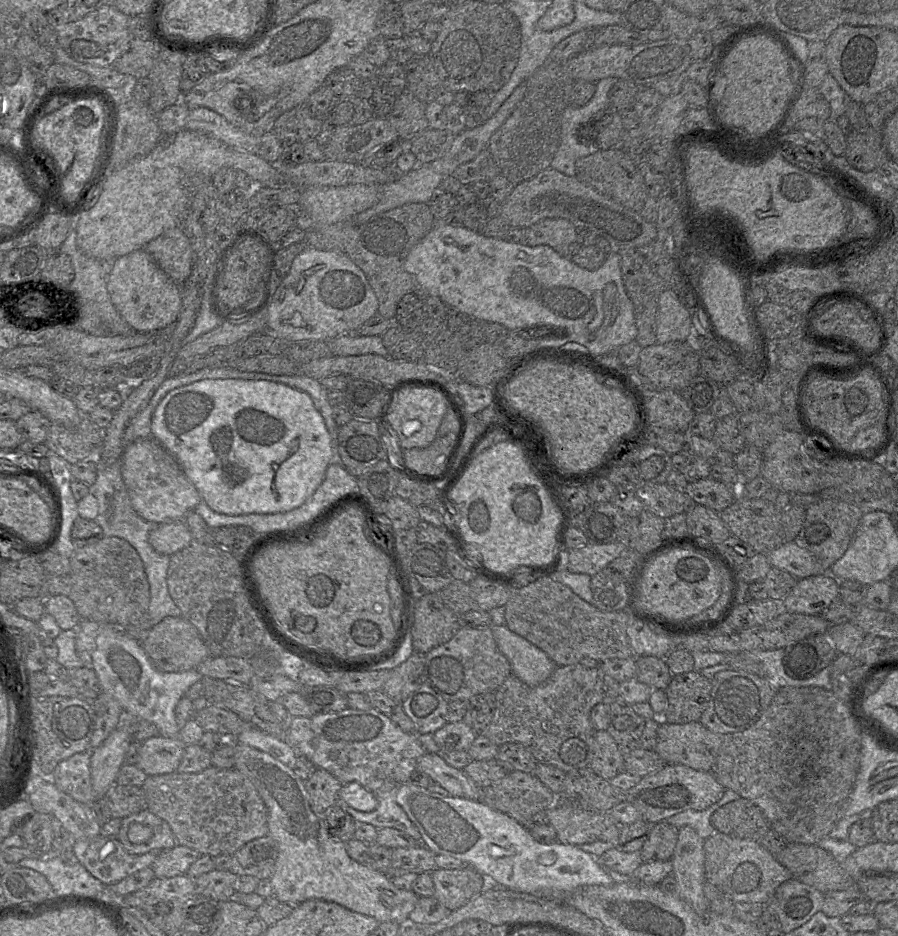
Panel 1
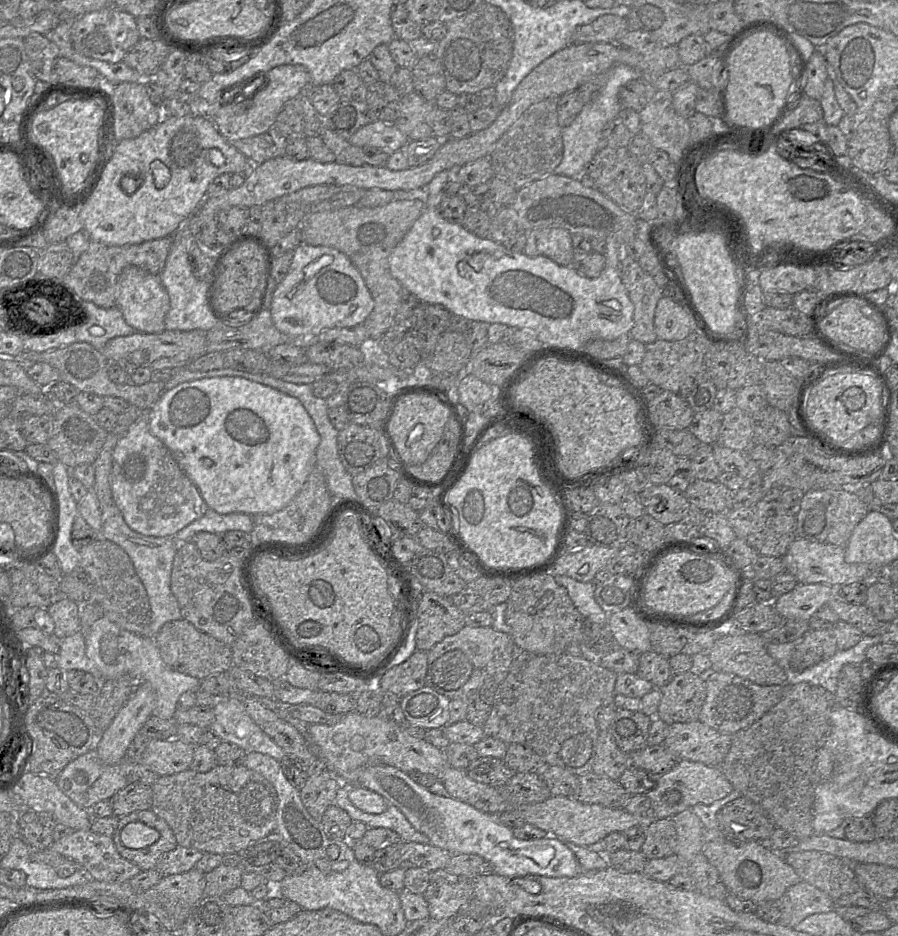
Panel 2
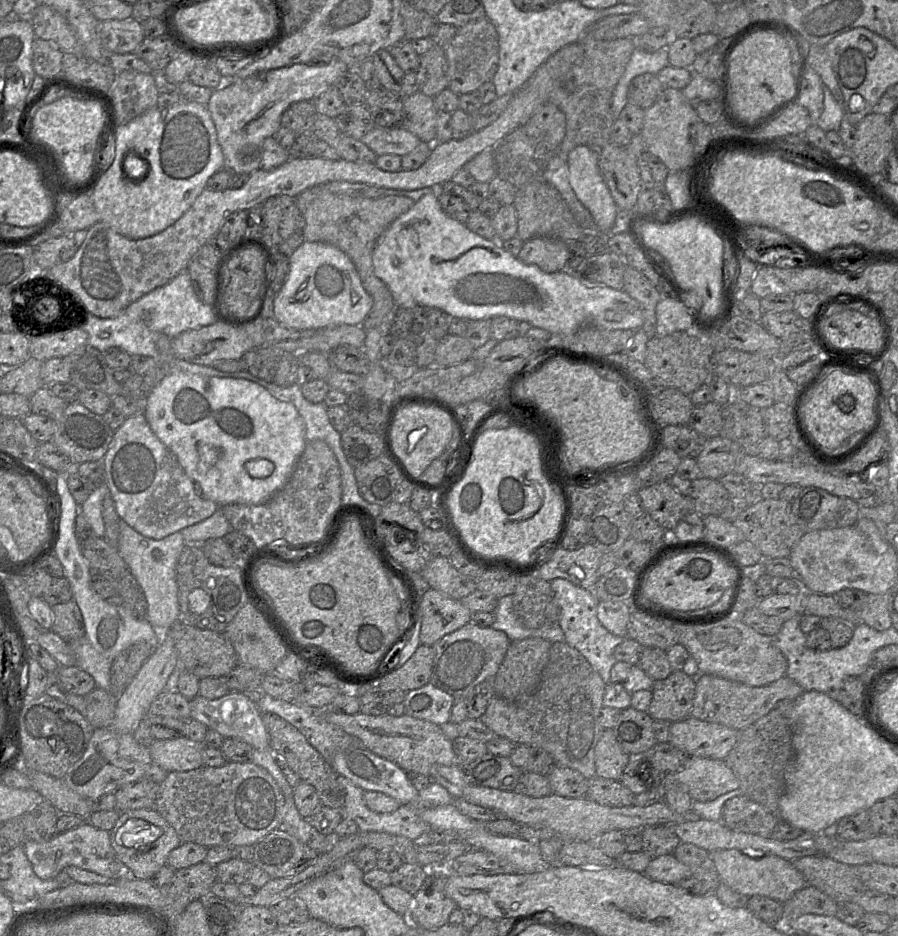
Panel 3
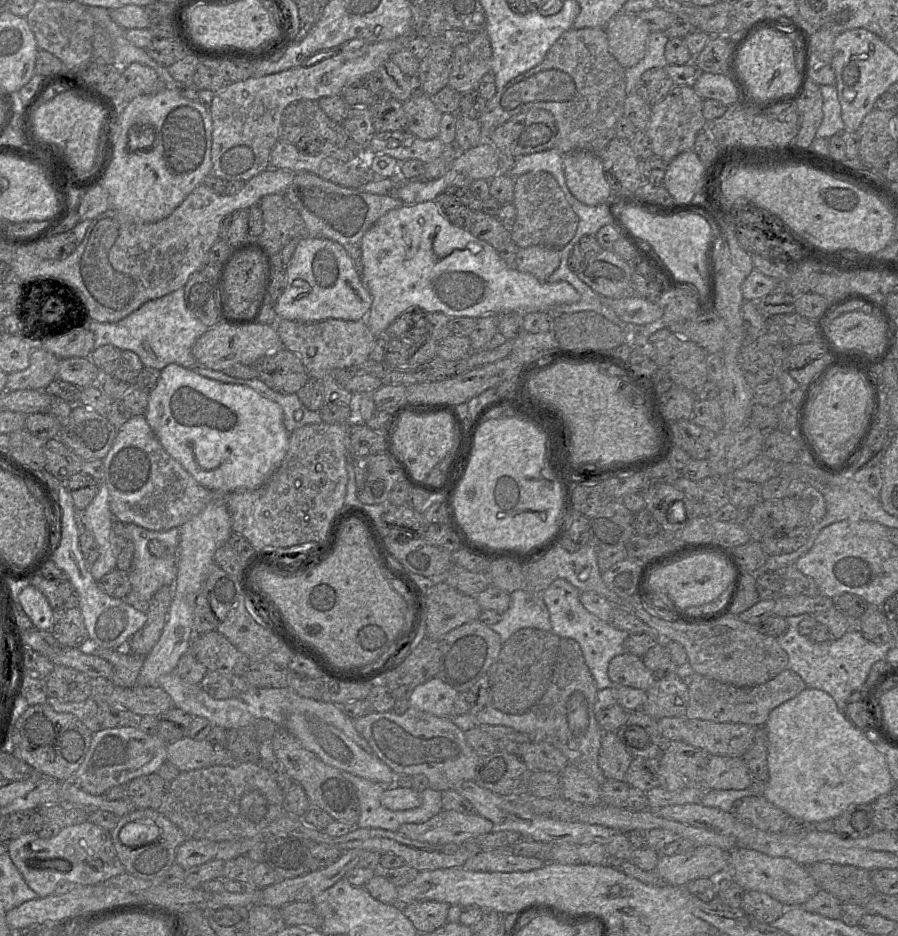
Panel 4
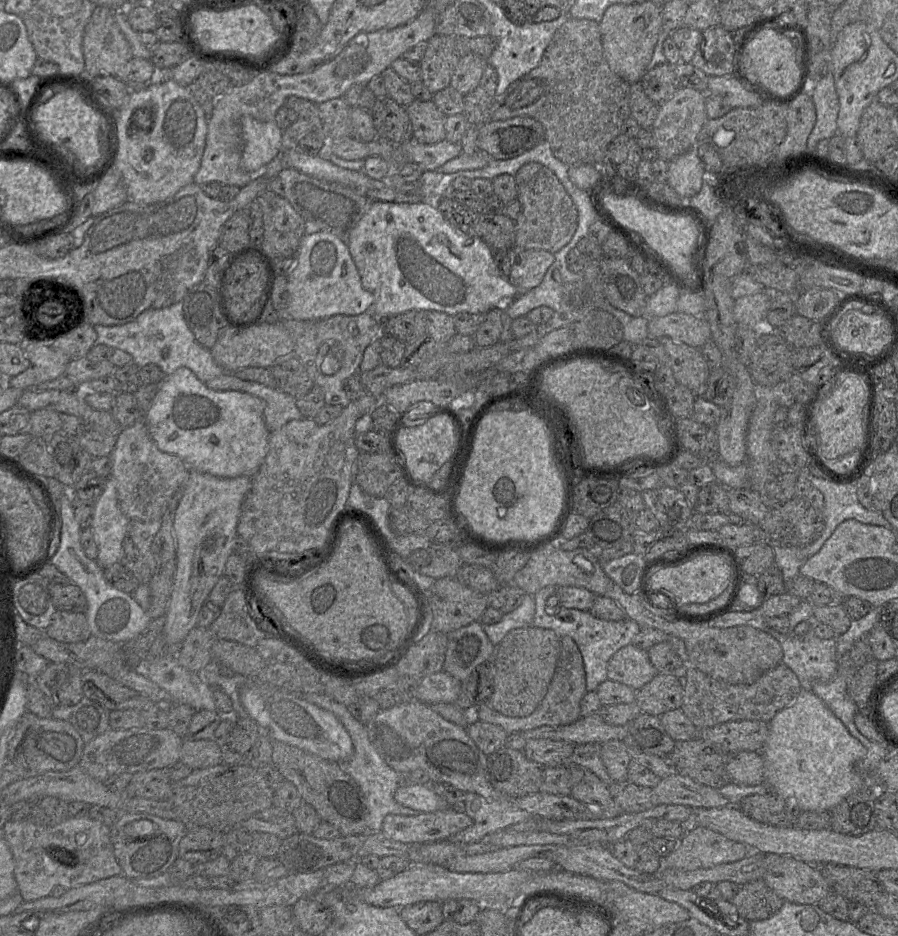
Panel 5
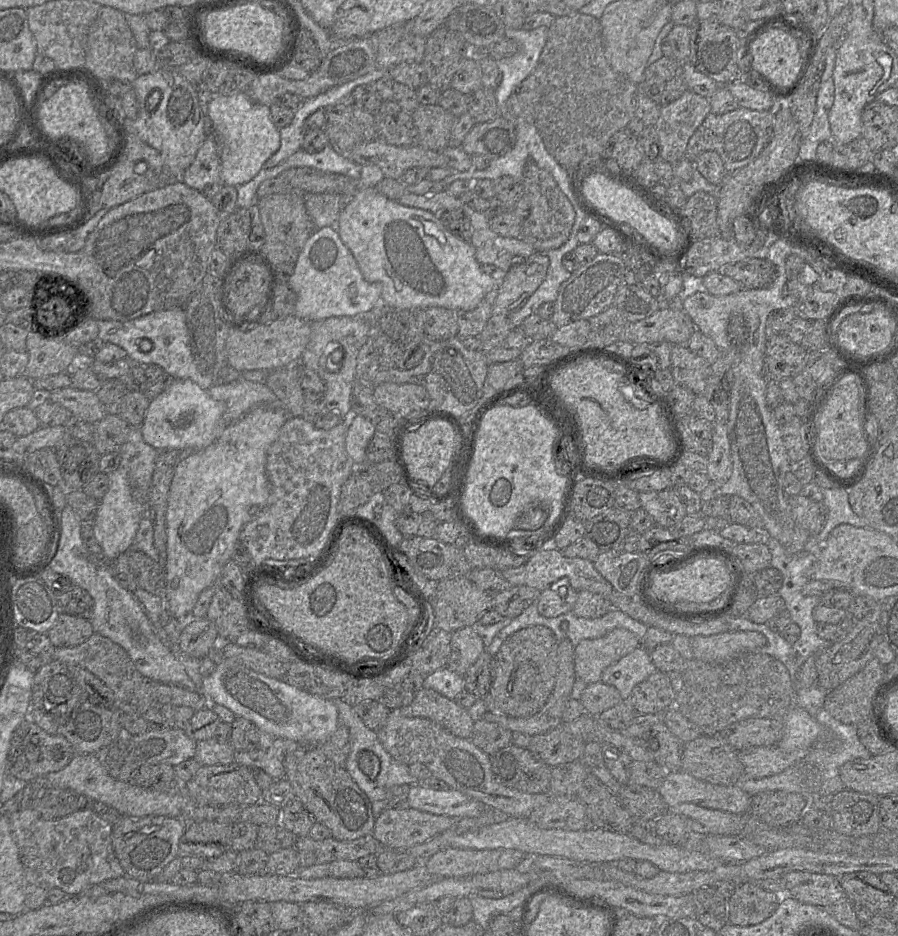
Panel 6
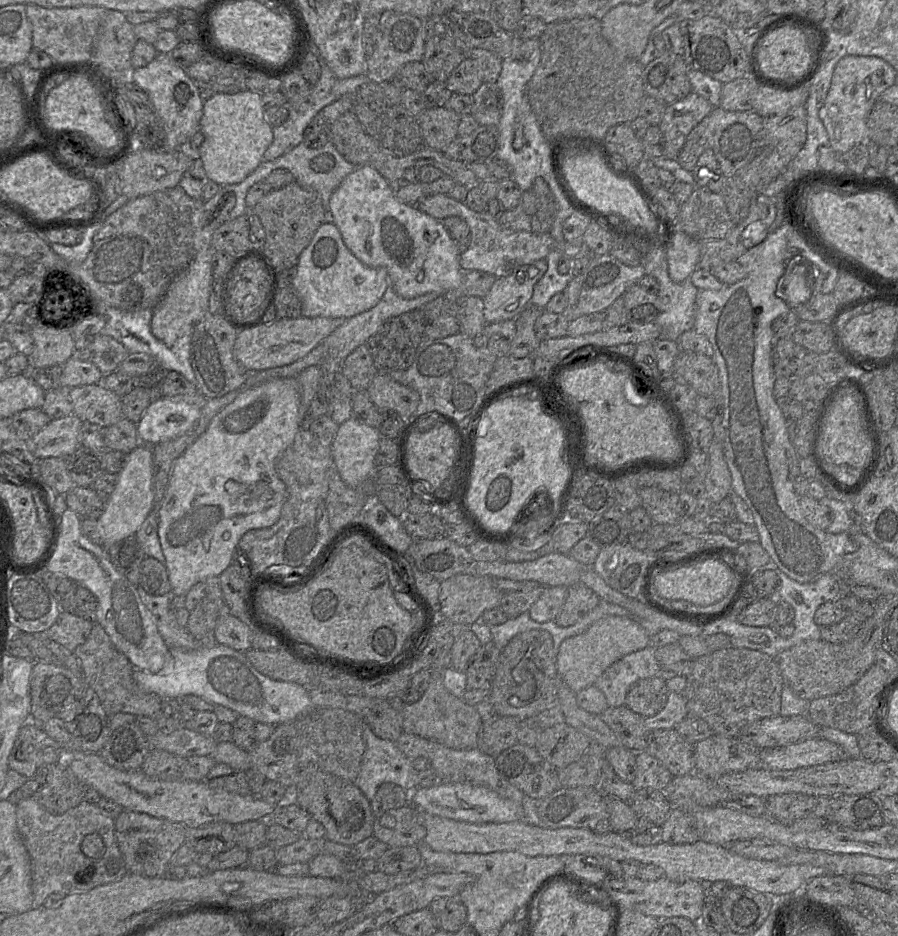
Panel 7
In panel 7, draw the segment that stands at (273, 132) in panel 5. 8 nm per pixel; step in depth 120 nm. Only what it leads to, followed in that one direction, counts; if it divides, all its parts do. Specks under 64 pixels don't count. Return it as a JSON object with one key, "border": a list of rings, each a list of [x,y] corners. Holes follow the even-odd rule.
{"border":[[[244,90],[234,94],[214,93],[211,98],[204,101],[203,114],[199,122],[203,142],[193,154],[202,161],[209,180],[221,186],[240,183],[263,161],[264,153],[273,141],[273,127],[266,119],[261,96],[259,92]]]}

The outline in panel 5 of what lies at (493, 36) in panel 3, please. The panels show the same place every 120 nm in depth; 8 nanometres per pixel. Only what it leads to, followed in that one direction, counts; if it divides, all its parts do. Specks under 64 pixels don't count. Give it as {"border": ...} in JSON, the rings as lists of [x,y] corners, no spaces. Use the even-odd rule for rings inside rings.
{"border":[[[464,54],[454,70],[450,86],[466,95],[479,86],[487,59],[483,59],[475,54]]]}

